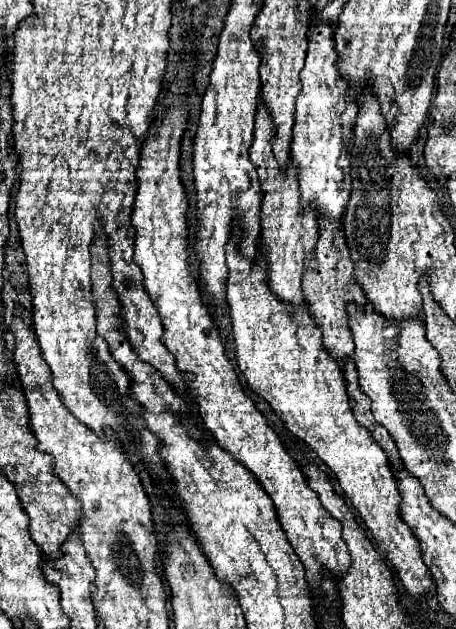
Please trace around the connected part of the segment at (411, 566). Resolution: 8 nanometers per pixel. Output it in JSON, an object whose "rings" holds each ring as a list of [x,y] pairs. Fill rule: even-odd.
{"rings":[[[232,236],[226,250],[228,304],[236,360],[246,382],[274,408],[286,428],[304,440],[336,474],[344,494],[366,522],[378,550],[390,562],[406,594],[414,600],[422,598],[432,590],[434,580],[422,560],[420,540],[400,516],[398,508],[402,498],[388,456],[374,442],[370,432],[356,422],[346,396],[342,368],[322,348],[320,330],[310,318],[306,304],[296,308],[296,312],[288,312],[288,306],[268,290],[262,258],[258,256],[248,264],[248,260],[236,252],[236,240],[238,236]]]}

